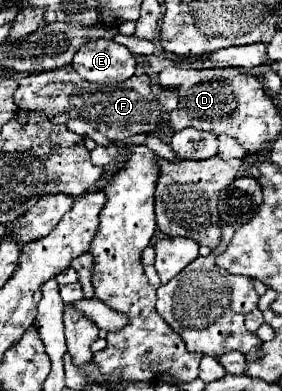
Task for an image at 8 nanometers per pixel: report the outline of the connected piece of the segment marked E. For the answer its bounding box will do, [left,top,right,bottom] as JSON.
[73,41,135,85]

